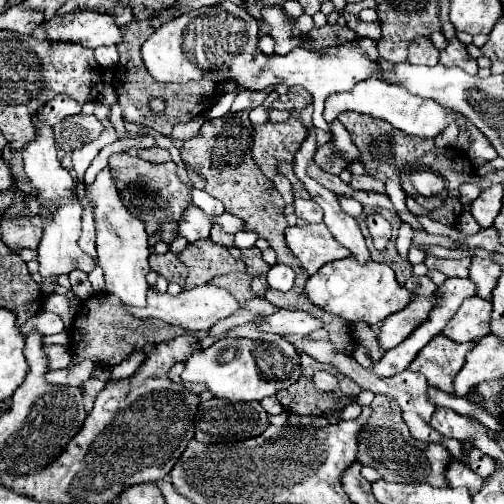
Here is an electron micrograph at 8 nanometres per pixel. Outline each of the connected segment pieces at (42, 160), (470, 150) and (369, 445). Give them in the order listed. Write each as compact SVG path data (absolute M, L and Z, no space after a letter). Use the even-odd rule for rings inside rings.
M37 125L35 139L29 141L29 145L23 149L23 161L25 161L25 173L35 187L35 197L39 201L53 201L55 203L53 209L47 209L47 207L41 209L43 211L41 213L43 237L41 237L41 243L37 249L39 251L39 265L41 265L39 271L43 275L43 291L53 293L55 291L55 283L53 283L55 275L67 275L73 269L81 269L81 271L89 273L95 267L93 259L77 247L77 239L81 235L83 207L77 203L73 177L61 167L61 163L57 159L53 129L49 125Z
M367 77L365 81L357 83L353 87L353 91L332 94L325 99L325 111L323 111L325 121L337 119L337 115L341 111L359 111L359 113L365 113L365 115L371 115L371 117L377 117L377 119L385 119L395 129L401 129L403 133L413 135L413 137L419 137L419 139L435 139L439 133L443 133L449 127L451 121L455 121L461 131L467 131L469 133L469 147L465 149L465 153L471 159L491 161L491 159L497 157L497 151L489 143L489 139L485 139L485 135L479 133L479 129L475 125L471 125L471 121L465 115L461 115L461 113L453 111L451 107L441 105L441 103L437 103L433 99L423 99L423 97L411 95L409 91L405 91L401 87L387 85L387 83L383 83L381 77Z
M375 395L371 409L373 413L369 425L365 425L365 433L361 433L359 455L357 455L359 463L377 469L385 481L427 483L433 487L447 487L445 471L449 467L451 453L443 445L421 445L419 441L413 441L411 433L407 431L407 425L401 419L399 405L395 401Z

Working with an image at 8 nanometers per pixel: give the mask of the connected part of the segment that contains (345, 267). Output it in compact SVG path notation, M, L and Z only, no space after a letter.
M355 255L323 265L313 277L309 277L305 287L309 301L323 307L325 311L341 315L347 321L365 321L369 325L381 323L387 315L401 311L413 297L411 291L399 287L395 281L395 271L389 265L377 263L373 259L361 265Z

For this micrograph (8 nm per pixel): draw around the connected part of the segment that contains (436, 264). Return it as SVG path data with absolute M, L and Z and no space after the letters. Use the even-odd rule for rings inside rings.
M425 257L423 261L427 265L427 269L437 269L441 273L445 273L447 277L467 277L469 275L469 265L471 259L435 259L435 257Z

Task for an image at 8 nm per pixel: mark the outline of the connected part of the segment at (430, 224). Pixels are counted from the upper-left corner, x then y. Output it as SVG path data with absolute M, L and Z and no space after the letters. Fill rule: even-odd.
M417 216L417 220L429 234L446 235L455 241L461 241L461 234L452 226L445 226L427 216Z

